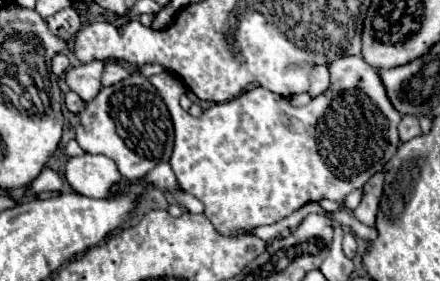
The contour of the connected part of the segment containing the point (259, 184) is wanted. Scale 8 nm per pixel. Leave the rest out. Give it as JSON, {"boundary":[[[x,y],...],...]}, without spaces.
{"boundary":[[[360,55],[340,57],[328,69],[330,89],[304,107],[292,107],[282,95],[256,87],[232,101],[212,105],[200,117],[192,117],[180,107],[180,93],[176,91],[176,79],[172,75],[158,73],[150,77],[150,83],[162,95],[174,121],[176,141],[170,167],[178,185],[204,203],[204,215],[220,235],[238,237],[252,233],[256,227],[274,225],[308,201],[330,199],[344,207],[346,195],[382,171],[386,161],[396,153],[400,143],[396,127],[402,115],[390,103],[378,71]]]}

